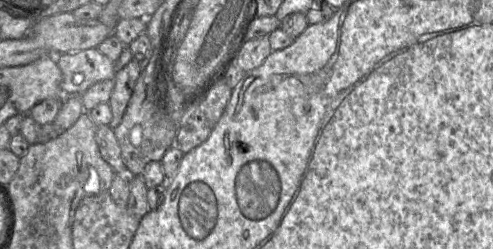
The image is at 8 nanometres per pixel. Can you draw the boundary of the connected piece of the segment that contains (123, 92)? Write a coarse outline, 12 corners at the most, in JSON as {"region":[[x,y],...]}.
{"region":[[132,60],[116,71],[108,101],[115,129],[120,123],[140,76]]}

